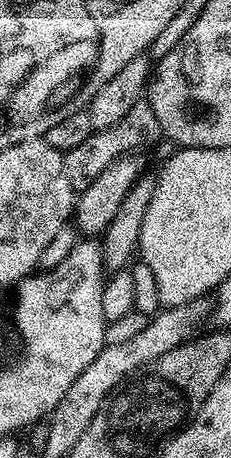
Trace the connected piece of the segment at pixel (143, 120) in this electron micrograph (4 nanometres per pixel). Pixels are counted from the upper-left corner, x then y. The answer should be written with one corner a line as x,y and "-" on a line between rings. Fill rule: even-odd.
146,99
138,101
126,113
125,119
113,123
113,127
108,129
88,132
84,141
79,141
77,147
73,147
73,151
63,154
63,166
65,176
69,178
69,187
73,187
73,191
78,195
96,182
96,178
99,178
101,171
104,171
109,163
127,154
146,151
145,149
149,148
155,140
160,140
162,137
163,128
161,123
157,123
157,115
153,112
151,102

